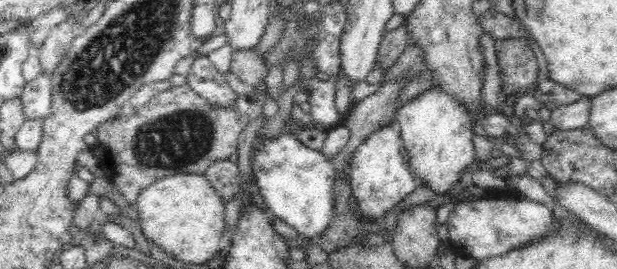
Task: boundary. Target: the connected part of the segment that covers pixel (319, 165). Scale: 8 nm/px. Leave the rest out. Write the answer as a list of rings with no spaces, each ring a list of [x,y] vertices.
[[[282,133],[266,141],[254,155],[251,165],[251,173],[256,179],[256,185],[260,189],[260,195],[264,197],[267,209],[284,221],[287,225],[296,229],[300,237],[320,237],[326,229],[332,225],[334,219],[333,187],[336,178],[336,168],[332,161],[328,160],[321,151],[313,151],[302,145],[292,133]]]

